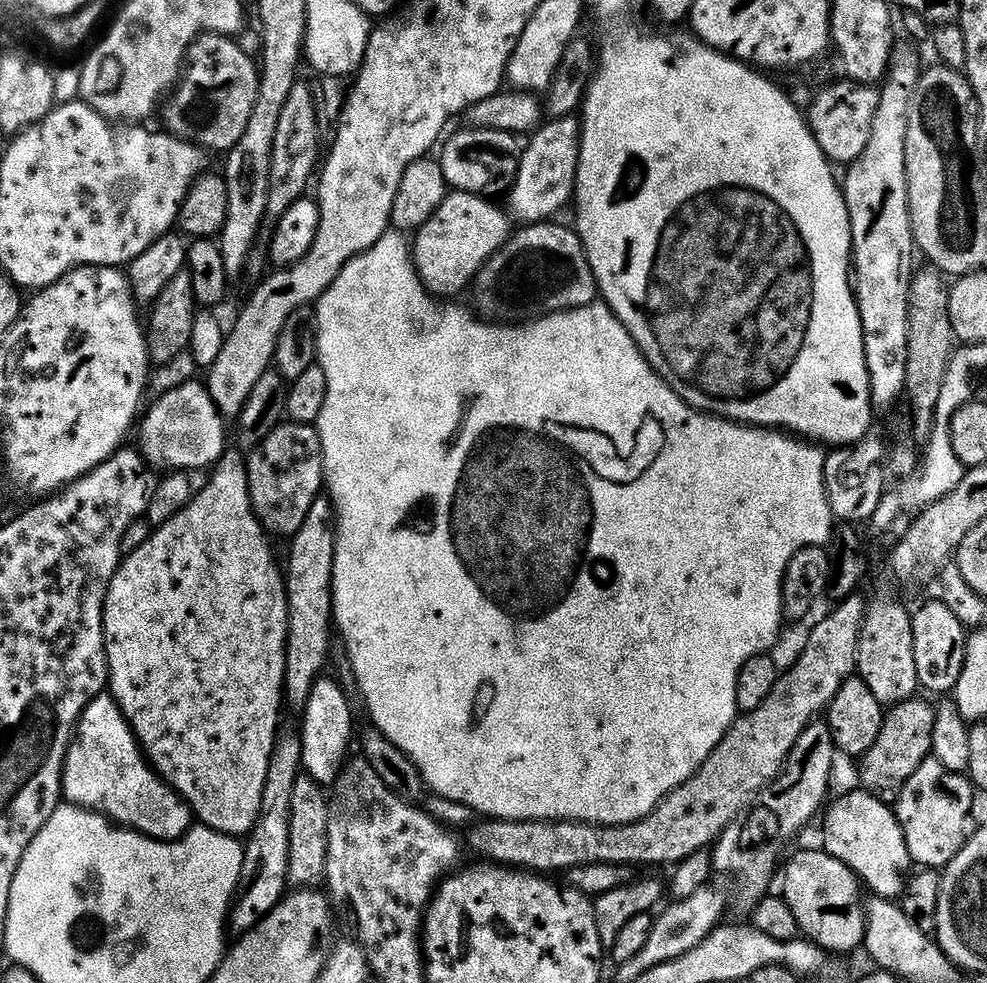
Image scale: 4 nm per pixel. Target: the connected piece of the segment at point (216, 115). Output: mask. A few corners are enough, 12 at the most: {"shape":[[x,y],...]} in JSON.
{"shape":[[224,34],[197,36],[165,107],[179,140],[227,153],[245,139],[255,64]]}

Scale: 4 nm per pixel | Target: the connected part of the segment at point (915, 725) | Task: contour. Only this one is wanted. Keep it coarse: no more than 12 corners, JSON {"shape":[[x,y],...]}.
{"shape":[[893,705],[861,757],[865,791],[899,793],[928,758],[935,707]]}

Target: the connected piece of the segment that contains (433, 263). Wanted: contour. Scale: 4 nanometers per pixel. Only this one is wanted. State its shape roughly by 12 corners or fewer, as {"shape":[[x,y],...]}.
{"shape":[[449,191],[415,233],[416,271],[456,298],[509,239],[509,217]]}

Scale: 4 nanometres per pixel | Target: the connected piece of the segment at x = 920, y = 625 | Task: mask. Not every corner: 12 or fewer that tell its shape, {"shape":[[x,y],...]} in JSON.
{"shape":[[947,604],[912,616],[923,691],[951,693],[969,633]]}

